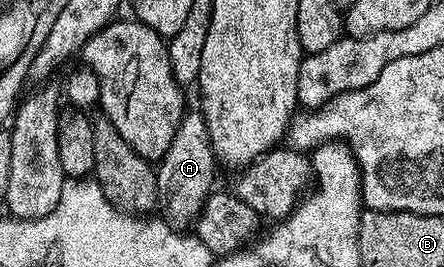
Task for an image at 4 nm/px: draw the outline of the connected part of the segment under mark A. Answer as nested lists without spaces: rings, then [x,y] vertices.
[[[188,109],[179,122],[177,132],[173,136],[173,144],[169,144],[165,156],[158,159],[155,171],[161,214],[168,224],[176,228],[187,228],[194,223],[207,195],[212,193],[215,166],[217,167],[217,159],[202,113],[198,109]]]

